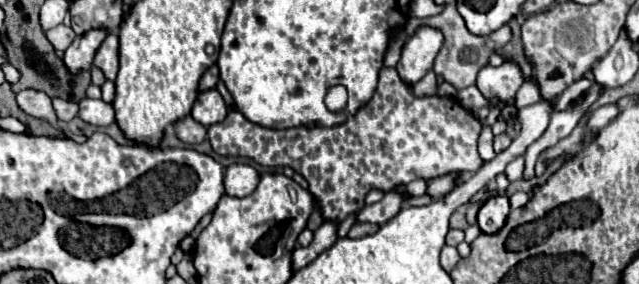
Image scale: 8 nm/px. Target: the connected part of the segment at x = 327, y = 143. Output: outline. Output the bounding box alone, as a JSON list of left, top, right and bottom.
[207,67,483,223]

